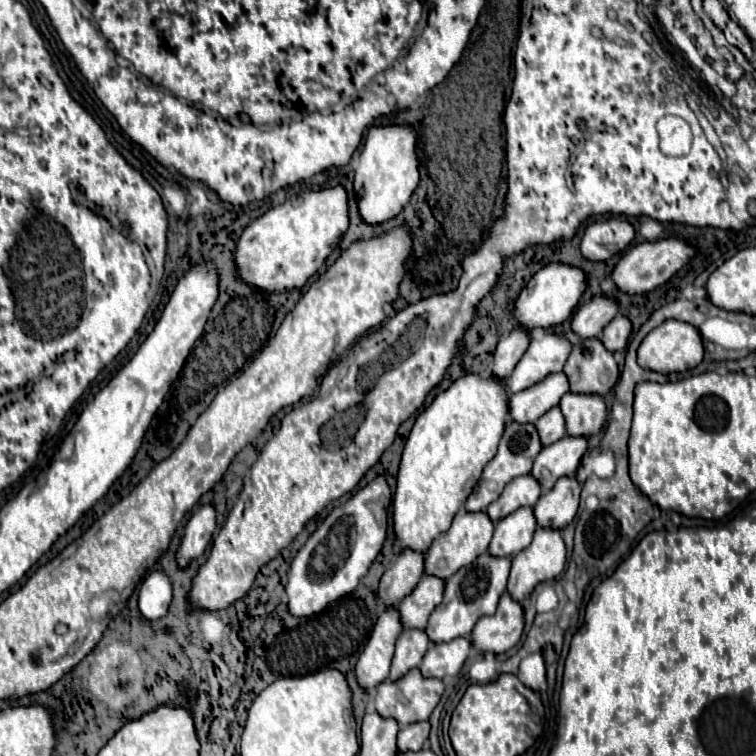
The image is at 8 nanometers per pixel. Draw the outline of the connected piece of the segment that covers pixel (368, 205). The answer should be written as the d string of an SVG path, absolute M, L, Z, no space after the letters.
M372 126L368 130L366 144L360 152L358 168L354 174L360 218L370 226L378 226L382 222L392 220L408 204L416 186L418 186L418 156L414 130L406 126Z

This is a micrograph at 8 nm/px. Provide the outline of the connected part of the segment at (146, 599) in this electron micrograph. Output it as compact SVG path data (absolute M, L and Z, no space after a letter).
M162 570L150 572L140 584L138 608L146 620L158 620L166 614L172 600L172 582Z

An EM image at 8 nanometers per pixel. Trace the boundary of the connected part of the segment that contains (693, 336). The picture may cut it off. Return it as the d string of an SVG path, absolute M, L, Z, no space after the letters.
M680 320L662 322L642 340L642 344L638 348L638 364L648 370L656 370L656 372L664 372L664 374L690 370L700 364L702 356L704 356L704 346L702 346L698 328L688 322L680 322Z

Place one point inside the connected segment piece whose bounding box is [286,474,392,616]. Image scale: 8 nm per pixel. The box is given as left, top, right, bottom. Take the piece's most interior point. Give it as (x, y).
(337, 556)

